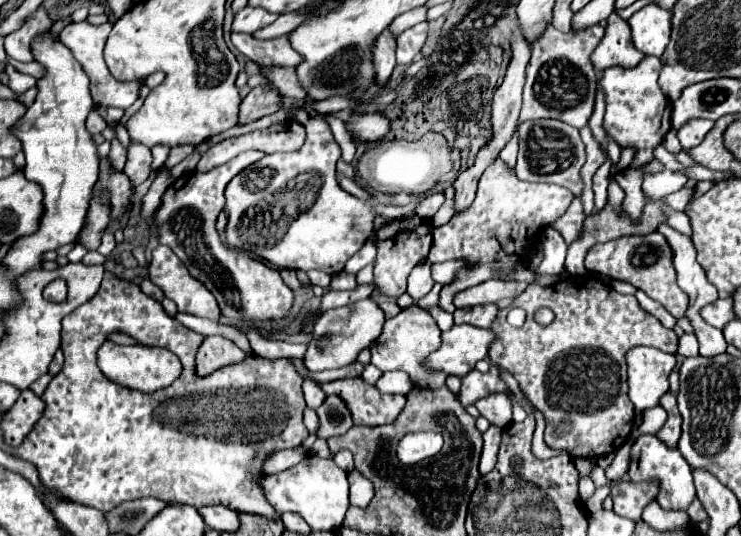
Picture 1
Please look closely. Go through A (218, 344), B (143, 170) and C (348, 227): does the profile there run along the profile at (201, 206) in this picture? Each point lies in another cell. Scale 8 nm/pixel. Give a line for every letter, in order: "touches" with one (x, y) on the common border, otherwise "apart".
A: apart
B: apart
C: touches (249, 254)

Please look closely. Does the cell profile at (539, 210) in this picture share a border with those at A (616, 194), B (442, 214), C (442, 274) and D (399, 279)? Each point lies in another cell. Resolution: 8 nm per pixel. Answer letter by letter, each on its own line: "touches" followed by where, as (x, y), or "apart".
A: apart
B: touches (445, 222)
C: touches (455, 272)
D: touches (431, 237)

